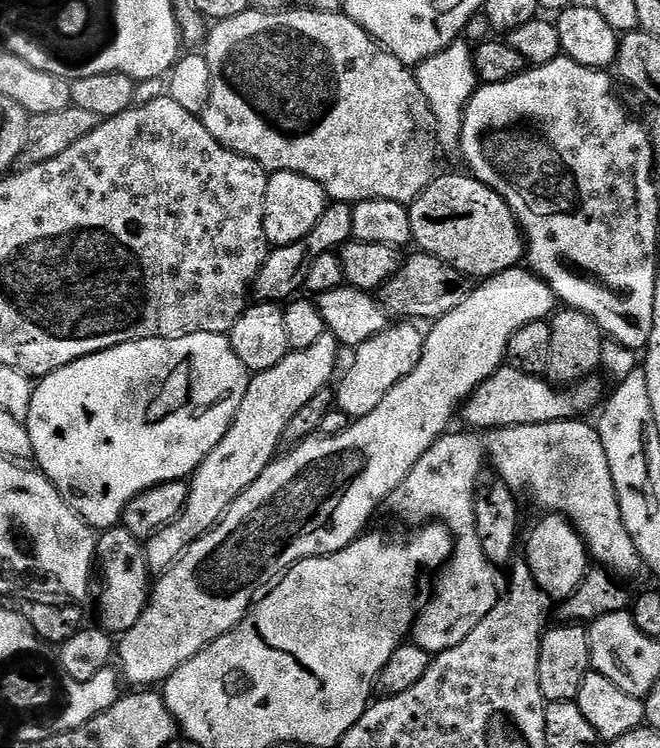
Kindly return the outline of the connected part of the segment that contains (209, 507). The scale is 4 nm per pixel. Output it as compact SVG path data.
M326 334L322 338L318 338L318 342L314 342L314 346L306 346L306 350L297 352L289 351L288 355L282 358L282 362L278 362L278 366L270 366L270 370L257 372L249 379L246 398L242 398L242 406L238 406L230 430L226 430L222 442L218 442L218 446L214 446L214 450L210 450L208 457L197 466L196 471L190 477L188 501L184 511L175 522L167 524L153 536L147 537L144 553L148 559L148 567L153 573L165 572L197 538L211 532L217 522L227 514L230 505L270 467L281 451L284 431L286 426L290 426L294 414L298 414L298 410L302 410L302 406L306 406L306 402L310 402L310 398L314 398L314 394L318 394L318 390L329 387L328 379L332 375L334 375L333 377L337 375L336 351L338 351L336 340L332 335Z

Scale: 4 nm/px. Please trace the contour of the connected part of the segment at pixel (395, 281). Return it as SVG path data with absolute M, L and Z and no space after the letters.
M417 251L403 261L400 269L391 276L378 290L380 305L392 318L407 318L412 322L435 322L454 306L461 304L473 290L474 284L463 272L459 272L454 266L442 262L442 258L434 258L429 252Z

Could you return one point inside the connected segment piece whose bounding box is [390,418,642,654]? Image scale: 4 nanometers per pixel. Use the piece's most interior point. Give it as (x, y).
(562, 464)

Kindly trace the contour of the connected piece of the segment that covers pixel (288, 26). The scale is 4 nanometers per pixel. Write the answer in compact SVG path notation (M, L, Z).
M294 6L289 12L285 10L249 10L234 18L213 23L206 36L202 55L210 68L210 98L206 102L202 119L206 130L224 148L234 150L243 156L249 156L269 173L293 172L313 179L325 192L327 199L342 204L357 204L363 200L386 198L390 202L411 204L422 190L437 175L436 152L438 153L438 133L436 119L430 110L426 94L418 86L413 69L402 63L394 54L390 54L358 22L337 10L334 12L317 12L312 8Z

